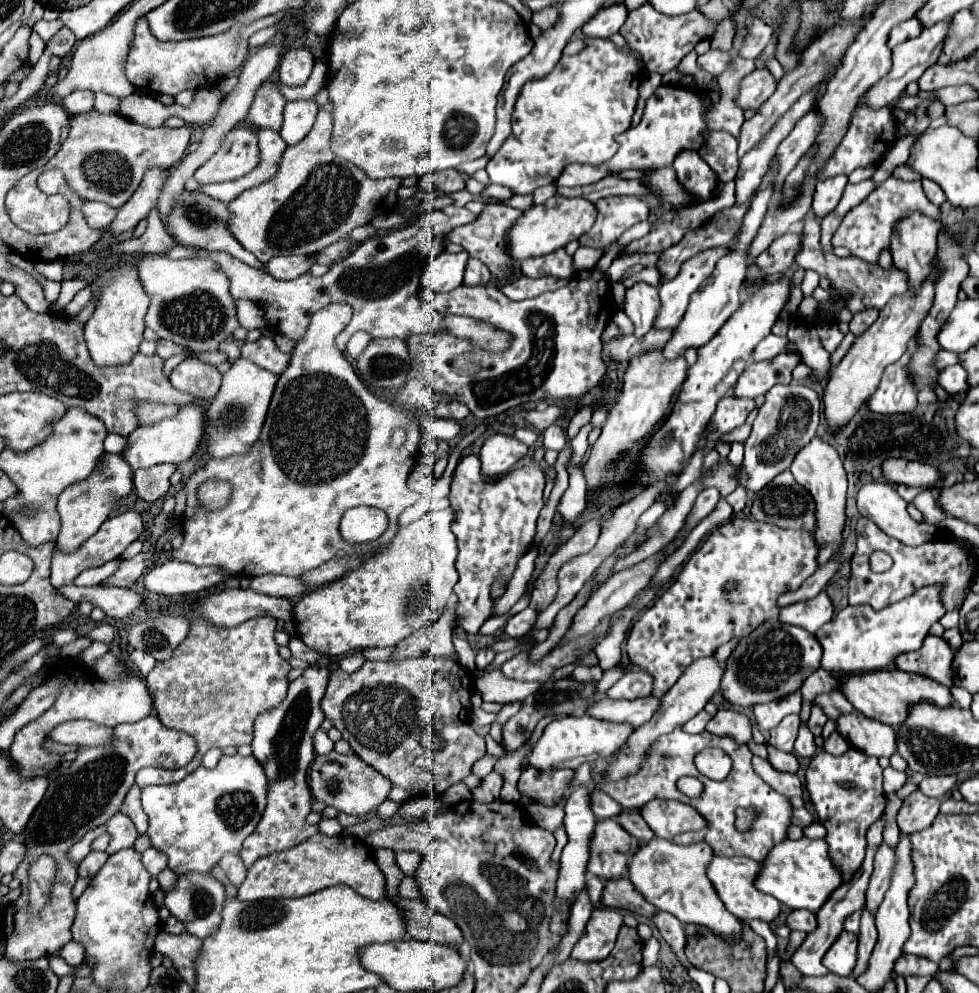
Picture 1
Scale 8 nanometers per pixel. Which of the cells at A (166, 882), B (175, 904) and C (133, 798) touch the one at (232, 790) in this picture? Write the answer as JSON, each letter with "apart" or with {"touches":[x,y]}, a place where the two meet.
{"A":{"touches":[173,871]},"B":{"touches":[196,873]},"C":{"touches":[144,810]}}

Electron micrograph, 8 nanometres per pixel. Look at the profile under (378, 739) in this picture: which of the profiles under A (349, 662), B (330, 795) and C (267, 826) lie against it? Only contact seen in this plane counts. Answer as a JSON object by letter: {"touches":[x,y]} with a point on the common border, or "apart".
{"A":{"touches":[353,671]},"B":{"touches":[376,771]},"C":{"touches":[323,695]}}

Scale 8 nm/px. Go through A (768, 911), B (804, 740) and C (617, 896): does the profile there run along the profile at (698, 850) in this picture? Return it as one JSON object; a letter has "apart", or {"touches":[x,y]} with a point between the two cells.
{"A":{"touches":[718,894]},"B":"apart","C":{"touches":[640,893]}}

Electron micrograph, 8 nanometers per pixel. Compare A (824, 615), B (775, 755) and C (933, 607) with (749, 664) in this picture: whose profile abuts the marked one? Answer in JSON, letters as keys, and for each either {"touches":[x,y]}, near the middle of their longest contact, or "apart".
{"A":{"touches":[797,625]},"B":"apart","C":{"touches":[821,649]}}

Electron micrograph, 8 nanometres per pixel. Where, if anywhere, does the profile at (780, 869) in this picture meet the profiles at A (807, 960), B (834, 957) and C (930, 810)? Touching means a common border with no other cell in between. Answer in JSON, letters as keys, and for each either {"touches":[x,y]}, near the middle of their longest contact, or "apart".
{"A":{"touches":[828,897]},"B":"apart","C":"apart"}

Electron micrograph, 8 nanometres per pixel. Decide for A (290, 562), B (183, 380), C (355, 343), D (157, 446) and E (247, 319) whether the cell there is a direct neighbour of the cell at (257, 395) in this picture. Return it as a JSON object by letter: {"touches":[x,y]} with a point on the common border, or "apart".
{"A":{"touches":[260,430]},"B":{"touches":[219,389]},"C":"apart","D":{"touches":[204,426]},"E":"apart"}

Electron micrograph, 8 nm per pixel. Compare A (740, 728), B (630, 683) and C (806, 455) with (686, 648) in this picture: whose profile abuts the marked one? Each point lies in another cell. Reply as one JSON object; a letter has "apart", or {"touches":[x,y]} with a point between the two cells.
{"A":"apart","B":{"touches":[648,673]},"C":{"touches":[818,550]}}

